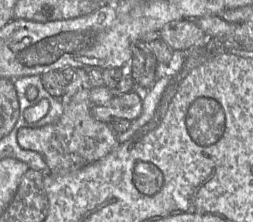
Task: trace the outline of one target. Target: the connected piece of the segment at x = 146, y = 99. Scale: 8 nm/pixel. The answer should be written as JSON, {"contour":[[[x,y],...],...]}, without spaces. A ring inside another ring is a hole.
{"contour":[[[165,71],[165,75],[156,79],[152,86],[146,91],[142,91],[142,112],[140,116],[132,120],[129,128],[117,134],[119,144],[127,141],[141,126],[146,124],[154,115],[161,95],[172,79],[172,73]]]}

